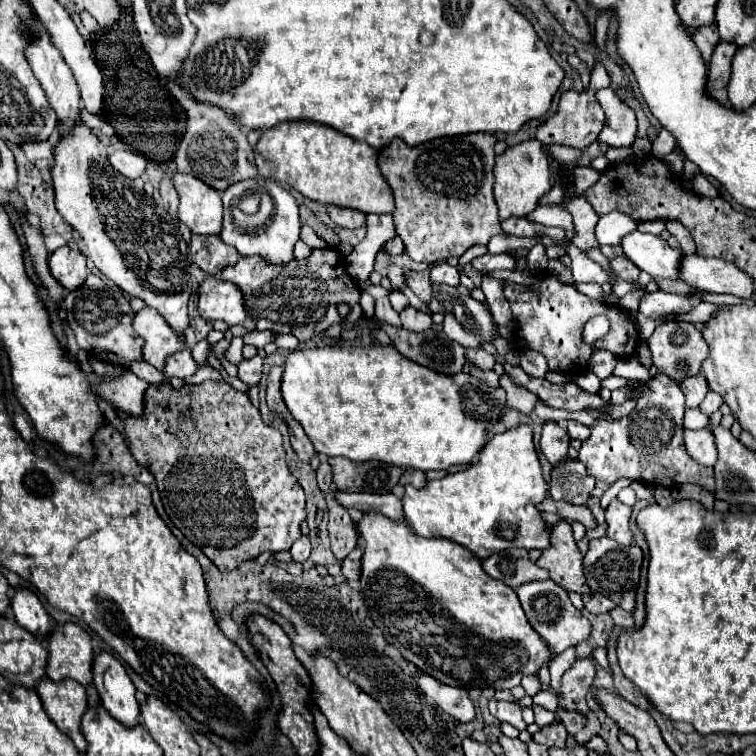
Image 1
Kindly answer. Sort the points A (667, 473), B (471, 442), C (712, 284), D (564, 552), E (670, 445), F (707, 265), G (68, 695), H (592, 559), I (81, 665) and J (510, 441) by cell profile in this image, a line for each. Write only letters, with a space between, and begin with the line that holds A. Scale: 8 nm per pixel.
A E
B
C F
D
G
H
I
J

